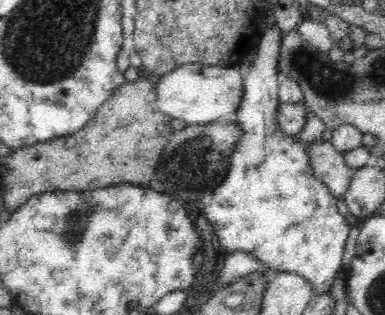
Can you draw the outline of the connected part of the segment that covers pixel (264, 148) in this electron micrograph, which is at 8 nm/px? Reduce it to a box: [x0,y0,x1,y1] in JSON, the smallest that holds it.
[205,16,353,296]

